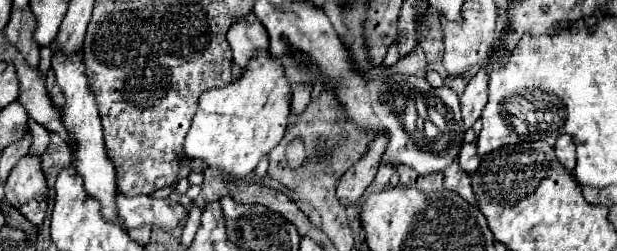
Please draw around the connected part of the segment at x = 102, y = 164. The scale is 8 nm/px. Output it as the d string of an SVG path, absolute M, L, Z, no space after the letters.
M79 49L79 55L75 55L75 59L53 59L51 67L57 75L57 83L63 89L63 95L67 97L67 105L63 107L63 121L65 121L65 127L75 143L73 165L85 181L85 191L101 203L103 217L107 221L117 223L119 217L115 211L115 167L105 151L105 141L103 141L101 119L97 113L95 95L91 91L91 85L89 85L85 67L83 67L83 49Z

